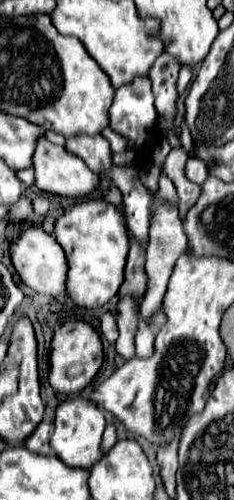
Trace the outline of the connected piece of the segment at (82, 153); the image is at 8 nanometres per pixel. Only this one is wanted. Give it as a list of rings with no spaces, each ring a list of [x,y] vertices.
[[[83,136],[83,138],[67,138],[67,150],[75,156],[79,156],[89,170],[95,174],[103,174],[113,166],[113,152],[109,148],[109,142],[103,136]]]

